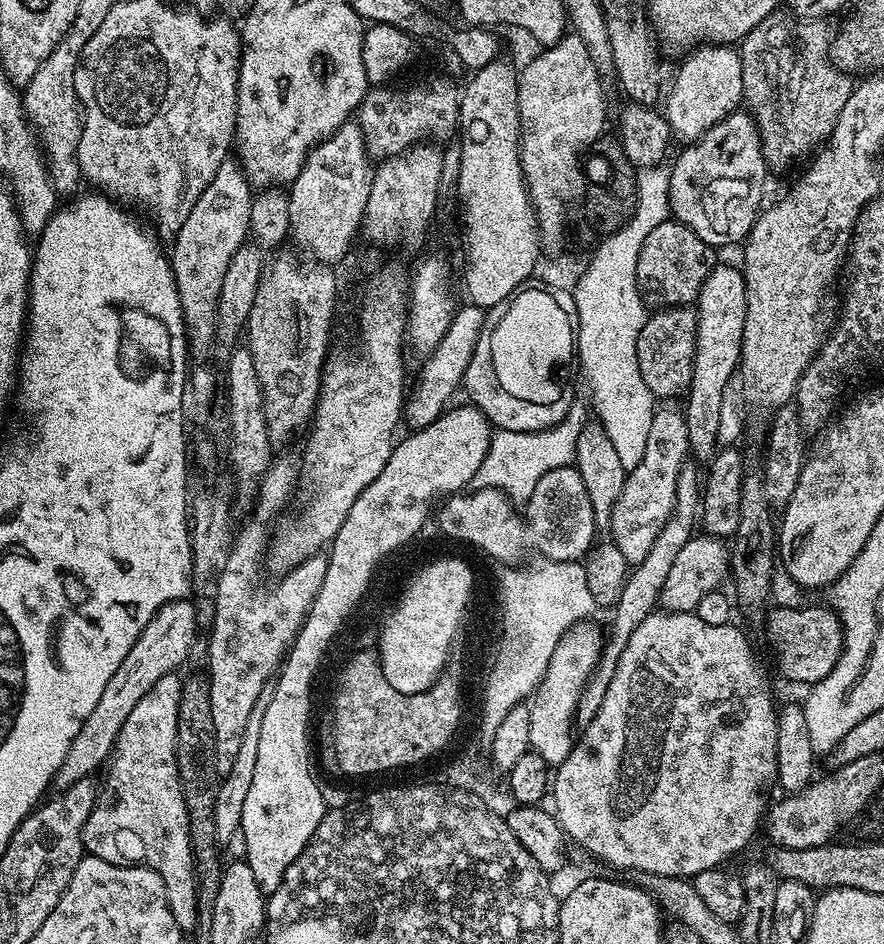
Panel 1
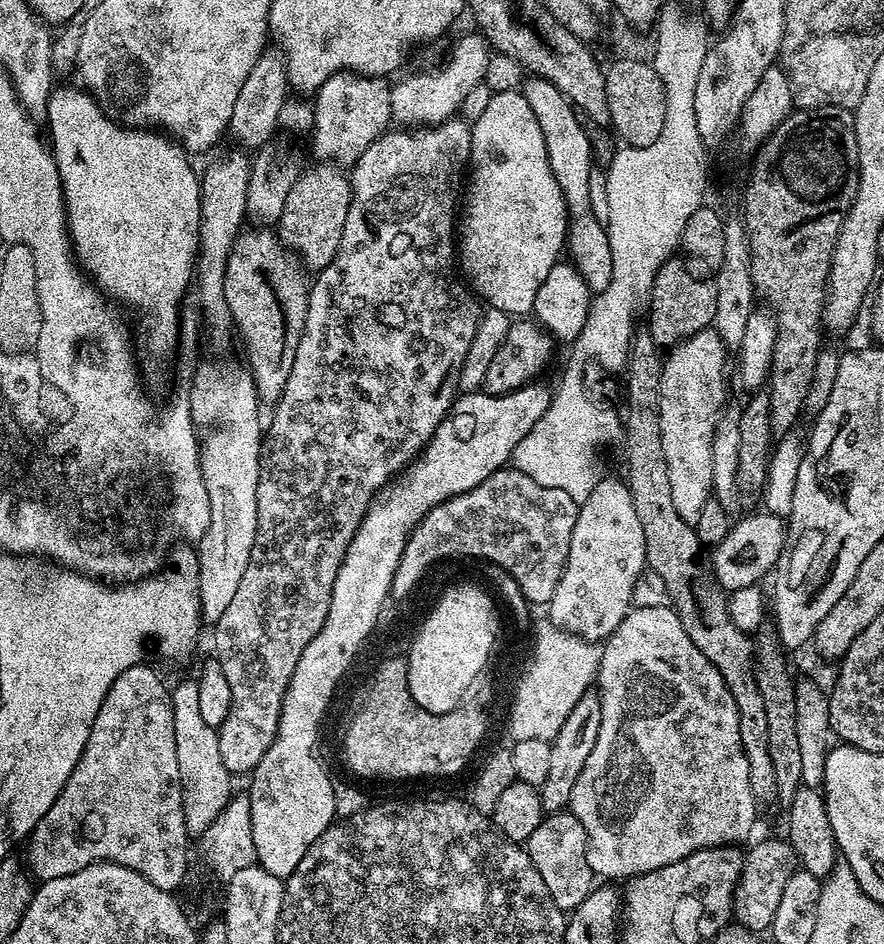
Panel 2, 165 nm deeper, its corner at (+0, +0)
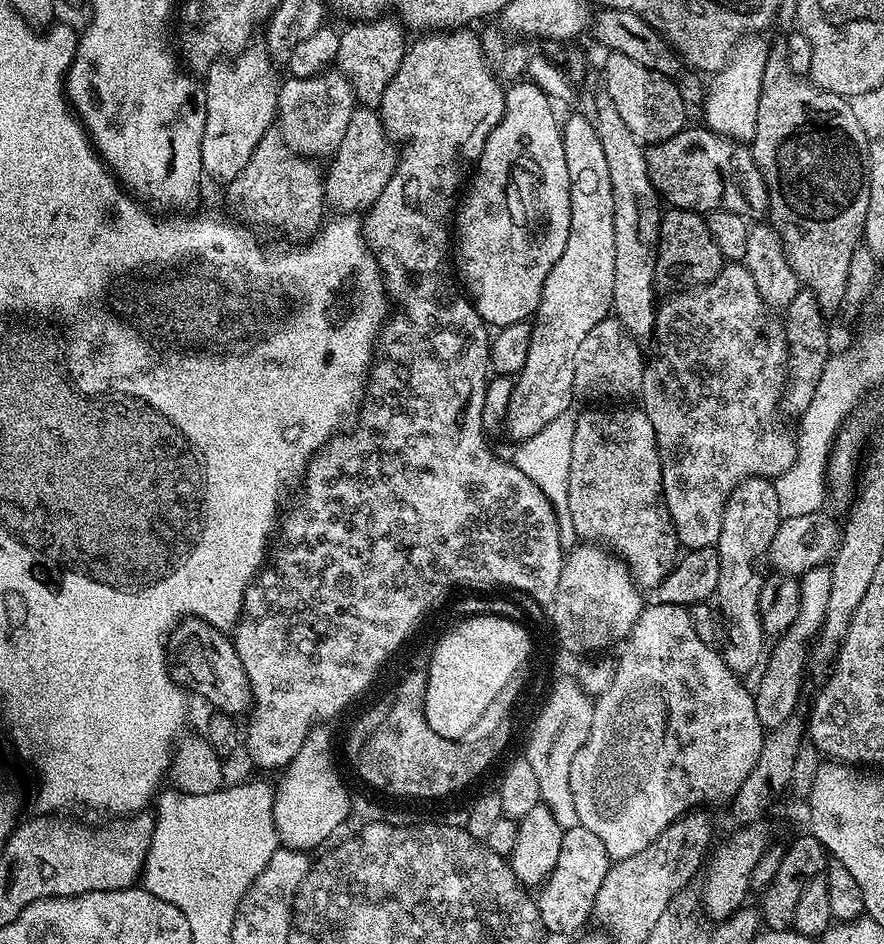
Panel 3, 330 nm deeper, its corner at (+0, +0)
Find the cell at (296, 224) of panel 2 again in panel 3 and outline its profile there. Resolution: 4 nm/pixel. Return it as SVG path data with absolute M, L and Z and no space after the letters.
M357 106L350 114L350 123L346 126L346 134L342 137L338 150L330 158L329 164L332 165L326 168L324 177L325 205L329 209L336 208L332 210L340 214L358 214L371 208L372 203L382 194L382 190L386 190L386 182L394 174L397 159L397 145L384 129L384 123L380 120L379 111L373 110L368 106Z

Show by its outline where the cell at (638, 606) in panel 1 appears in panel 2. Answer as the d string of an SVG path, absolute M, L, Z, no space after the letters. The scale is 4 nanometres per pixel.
M589 690L586 694L582 694L582 698L578 698L578 706L570 710L570 718L566 718L562 730L550 742L552 749L546 782L538 785L540 802L545 813L563 812L571 805L574 782L578 782L578 774L582 774L582 766L586 766L590 750L594 750L594 742L598 742L600 727L602 727L602 702L595 691Z

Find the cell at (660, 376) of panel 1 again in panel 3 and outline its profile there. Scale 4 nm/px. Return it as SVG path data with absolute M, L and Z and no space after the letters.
M669 207L660 218L660 245L656 263L656 282L661 289L687 290L709 284L726 261L708 229L708 221L691 208Z

